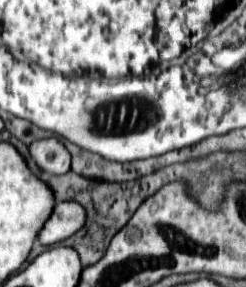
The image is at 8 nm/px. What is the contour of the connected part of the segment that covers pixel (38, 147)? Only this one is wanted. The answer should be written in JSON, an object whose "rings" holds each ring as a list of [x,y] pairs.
{"rings":[[[54,137],[34,141],[30,145],[30,155],[34,163],[50,175],[64,175],[66,171],[70,171],[70,153]]]}

